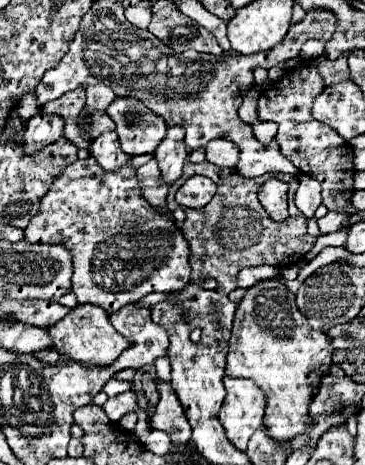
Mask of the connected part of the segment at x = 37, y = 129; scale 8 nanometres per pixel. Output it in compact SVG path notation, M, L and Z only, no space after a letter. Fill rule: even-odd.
M40 111L28 121L26 127L28 127L26 135L24 135L26 151L34 153L34 151L38 151L62 137L64 119L60 115L50 115L50 113Z

